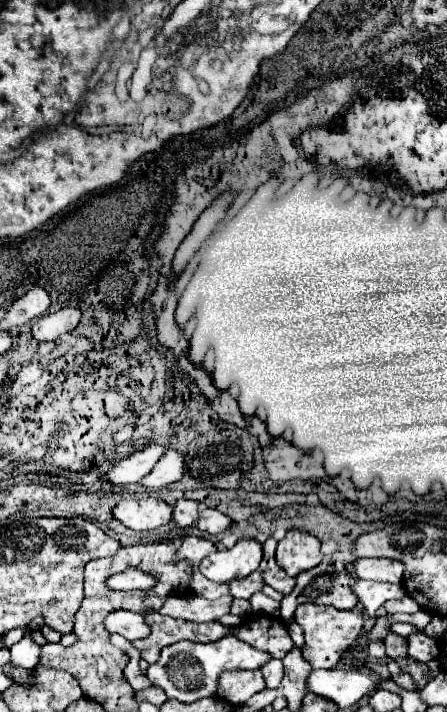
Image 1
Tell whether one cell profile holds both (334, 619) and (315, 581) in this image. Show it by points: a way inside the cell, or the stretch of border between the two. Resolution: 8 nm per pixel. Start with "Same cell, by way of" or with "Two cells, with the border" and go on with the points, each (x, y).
Two cells, with the border (294, 620), (296, 609), (301, 604), (304, 603), (313, 603), (316, 605), (333, 605), (334, 607), (336, 607), (336, 609), (341, 610), (355, 609)

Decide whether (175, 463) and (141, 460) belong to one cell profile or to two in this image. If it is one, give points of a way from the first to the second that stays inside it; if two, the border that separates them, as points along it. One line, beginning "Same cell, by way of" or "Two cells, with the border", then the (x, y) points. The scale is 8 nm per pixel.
Two cells, with the border (139, 483), (152, 471), (160, 457), (167, 453), (167, 448)

